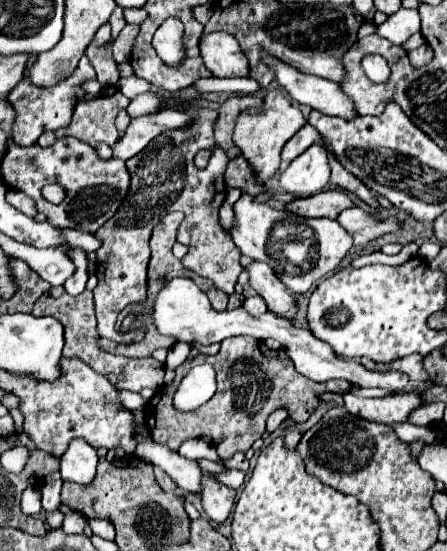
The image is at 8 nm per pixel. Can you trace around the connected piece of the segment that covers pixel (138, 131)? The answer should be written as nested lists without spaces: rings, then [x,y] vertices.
[[[165,109],[153,115],[131,119],[129,127],[125,129],[125,135],[117,139],[113,145],[113,157],[127,161],[137,153],[141,153],[149,145],[149,141],[155,139],[159,133],[167,129],[181,129],[189,121],[191,121],[191,115],[177,109]]]

